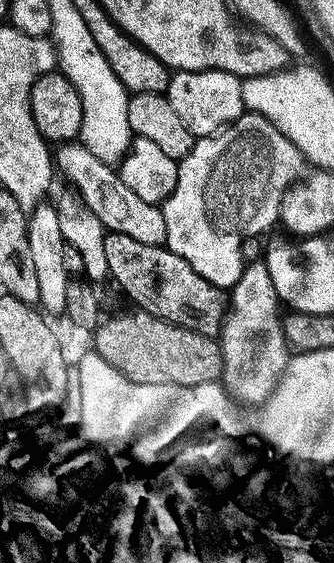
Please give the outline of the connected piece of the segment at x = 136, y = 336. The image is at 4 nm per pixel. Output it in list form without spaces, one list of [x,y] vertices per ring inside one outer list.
[[[141,310],[133,312],[103,321],[95,331],[93,346],[96,354],[132,383],[151,384],[157,390],[164,390],[201,387],[223,379],[225,362],[217,339],[158,320]]]

